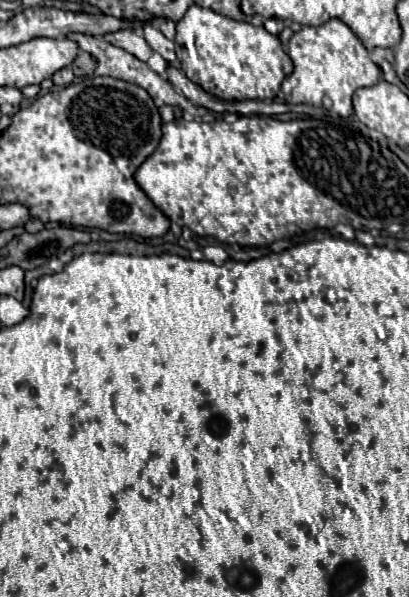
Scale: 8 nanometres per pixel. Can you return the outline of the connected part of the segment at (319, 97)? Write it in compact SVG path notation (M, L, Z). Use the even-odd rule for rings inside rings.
M331 19L319 27L301 27L289 41L289 57L295 69L281 85L285 101L293 105L323 105L326 110L333 107L341 117L353 113L351 97L355 89L371 87L381 79L381 69L371 61L363 43L341 19Z

